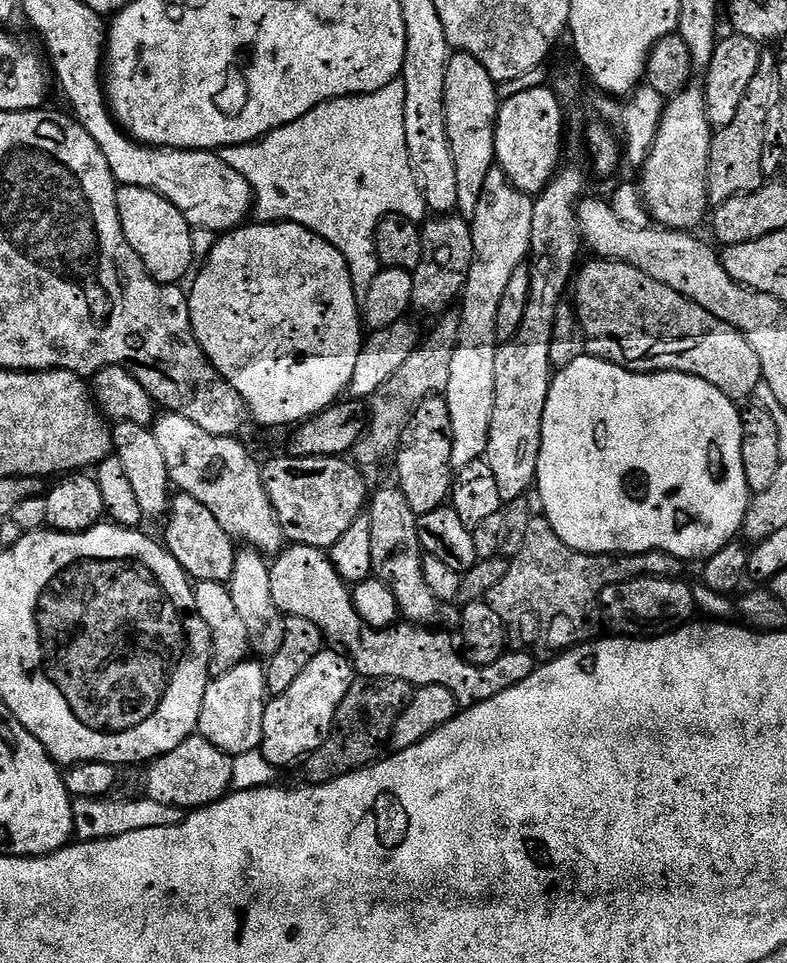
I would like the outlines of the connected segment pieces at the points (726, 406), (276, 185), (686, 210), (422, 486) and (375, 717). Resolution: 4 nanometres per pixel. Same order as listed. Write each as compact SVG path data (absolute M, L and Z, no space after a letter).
M584 355L578 358L578 362L570 362L570 366L559 369L552 377L552 385L546 398L546 410L542 414L542 442L540 443L540 453L538 454L538 466L536 467L536 479L534 481L535 491L540 491L540 504L544 507L542 512L543 519L550 522L554 534L579 552L595 552L597 554L635 554L638 552L665 552L671 556L677 556L682 562L688 560L703 561L705 558L712 556L719 548L725 548L728 544L733 543L741 535L746 518L746 510L750 503L750 493L748 483L746 482L746 470L742 466L742 418L740 417L741 409L737 401L732 400L718 386L710 386L710 382L702 382L702 378L694 378L690 374L681 372L632 372L628 368L623 368L617 364L611 364L605 360L599 360L597 356Z
M403 79L390 82L377 92L364 96L339 96L312 108L293 124L282 126L254 144L235 144L218 154L230 170L238 170L252 188L254 220L257 224L297 224L326 238L346 258L357 297L370 290L370 282L380 273L376 257L376 231L385 216L405 216L420 222L428 204L416 185L410 154L406 146L406 86Z
M686 87L665 103L664 117L650 150L650 158L638 177L644 204L659 227L671 228L673 232L692 232L703 222L704 215L705 220L709 215L708 159L713 135L714 129L706 114L703 87Z
M433 394L427 400L420 401L410 418L407 430L402 434L402 442L396 449L394 457L398 487L406 496L412 511L417 516L430 514L430 510L438 510L449 503L454 483L454 469L452 467L452 427L450 426L450 410L447 399L443 395Z
M353 679L350 690L342 702L342 706L336 712L336 723L331 734L325 738L322 746L318 750L314 750L303 761L304 776L308 779L305 781L312 786L329 784L346 774L357 772L359 768L367 768L369 764L377 759L378 753L376 751L380 748L380 739L383 736L385 739L389 735L390 725L400 717L402 710L406 710L406 706L410 706L413 691L413 685L402 682L401 680Z

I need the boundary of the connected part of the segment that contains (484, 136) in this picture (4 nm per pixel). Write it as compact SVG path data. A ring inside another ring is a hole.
M453 51L446 66L446 134L450 150L454 154L454 171L458 181L459 215L470 218L478 210L478 198L482 186L486 186L486 174L496 164L494 134L496 133L496 115L500 112L502 100L498 95L496 81L486 74L486 66L465 52Z

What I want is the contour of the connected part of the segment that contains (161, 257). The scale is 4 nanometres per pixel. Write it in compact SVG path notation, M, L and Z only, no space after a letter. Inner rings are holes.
M138 186L117 187L116 201L126 242L134 246L134 254L142 258L146 270L155 278L156 283L179 285L180 279L188 271L193 271L192 255L195 254L196 248L192 245L194 229L186 222L186 218L182 218L178 206L174 206L154 190Z

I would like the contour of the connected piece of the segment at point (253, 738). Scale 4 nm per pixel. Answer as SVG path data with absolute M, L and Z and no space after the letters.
M249 658L244 663L234 666L234 670L215 677L209 683L202 702L199 735L206 737L211 744L218 746L218 750L227 752L233 758L257 751L262 742L266 668L263 663L255 664L255 662L260 663Z

